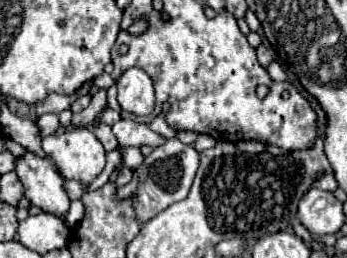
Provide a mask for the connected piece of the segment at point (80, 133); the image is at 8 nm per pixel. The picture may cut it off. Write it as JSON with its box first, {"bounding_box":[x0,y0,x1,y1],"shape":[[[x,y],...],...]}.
{"bounding_box":[42,127,106,183],"shape":[[[70,127],[58,137],[44,137],[42,149],[52,157],[56,169],[66,179],[90,183],[106,165],[106,151],[102,143],[86,127]]]}

